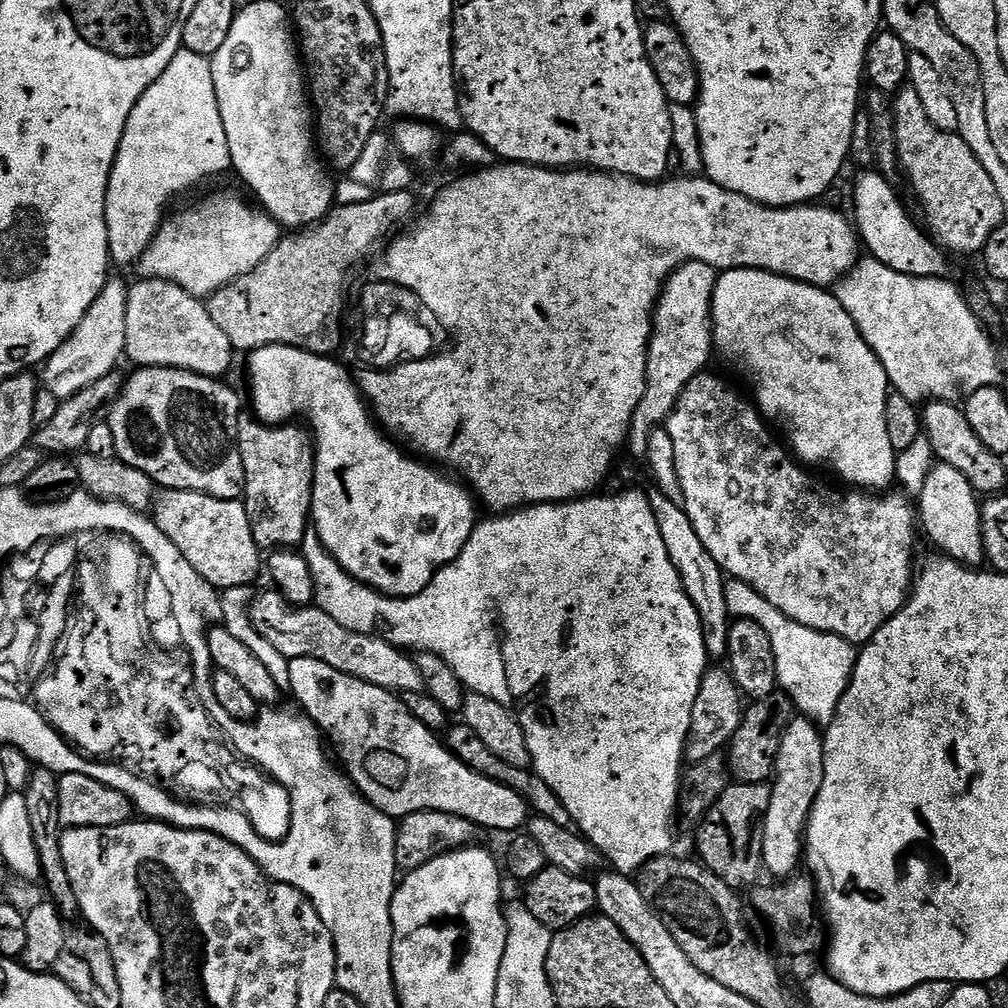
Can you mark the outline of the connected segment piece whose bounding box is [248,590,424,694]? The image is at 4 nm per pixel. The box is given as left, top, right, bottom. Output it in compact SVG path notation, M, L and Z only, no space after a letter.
M269 590L249 606L248 620L253 630L269 644L268 648L278 651L288 661L294 658L318 658L318 662L326 662L326 666L334 666L334 670L342 674L350 674L388 692L424 692L424 683L418 674L415 659L407 651L389 644L379 634L354 634L354 630L338 626L338 622L334 622L334 618L330 618L330 614L320 608L294 608L279 592Z

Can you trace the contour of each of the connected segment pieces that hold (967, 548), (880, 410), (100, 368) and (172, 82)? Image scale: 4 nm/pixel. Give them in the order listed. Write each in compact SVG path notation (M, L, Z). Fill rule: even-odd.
M933 463L918 497L918 524L926 535L932 538L933 549L957 560L965 566L980 566L985 563L982 518L980 517L981 497L970 486L966 474L954 470L954 466Z
M730 268L724 271L721 271L716 277L716 285L714 286L714 294L712 295L712 339L714 341L714 348L717 353L720 352L745 376L746 379L752 383L752 392L751 395L754 397L754 403L757 408L760 409L761 416L764 417L765 421L777 424L778 427L784 431L783 439L786 441L787 447L790 449L791 455L795 457L801 465L804 466L813 466L812 464L817 464L820 468L829 468L832 472L837 472L842 479L848 483L848 486L851 486L856 490L888 490L893 487L895 478L896 478L896 458L897 452L894 450L894 446L890 446L890 433L886 431L886 402L888 401L890 395L890 385L888 382L888 375L886 370L882 366L882 362L874 354L874 350L868 345L867 342L862 338L862 334L858 330L858 326L854 322L854 318L850 318L850 314L846 314L846 310L842 306L842 302L838 302L838 298L831 291L825 290L823 287L814 285L814 284L804 284L801 280L791 280L788 276L776 276L772 272L764 272L761 268Z
M116 278L109 279L108 285L94 298L94 306L86 310L86 318L78 322L74 334L43 365L43 387L54 394L59 401L69 400L78 390L86 390L98 378L117 371L116 363L124 356L126 346L126 302L128 301L127 283Z
M181 50L170 66L166 66L164 73L146 90L146 94L138 98L118 146L106 194L106 230L111 263L135 265L165 221L164 207L191 184L200 184L207 176L216 176L231 168L226 130L222 126L222 114L218 110L218 98L214 90L211 59Z

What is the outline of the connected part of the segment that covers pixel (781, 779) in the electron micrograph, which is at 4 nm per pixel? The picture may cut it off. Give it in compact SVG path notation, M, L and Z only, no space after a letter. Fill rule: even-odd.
M794 718L790 722L790 726L786 726L786 734L782 734L782 746L780 746L778 750L778 758L776 759L775 762L775 770L773 772L773 780L771 783L772 790L771 790L770 806L767 807L767 812L764 815L764 821L761 824L761 831L760 831L760 839L763 842L764 868L767 873L769 871L772 875L774 875L772 877L774 878L789 877L798 870L796 868L799 862L801 865L804 856L804 839L806 836L809 814L812 812L813 804L817 800L818 792L822 788L822 781L824 778L825 778L824 738L821 729L817 728L816 725L813 724L812 721L807 718Z

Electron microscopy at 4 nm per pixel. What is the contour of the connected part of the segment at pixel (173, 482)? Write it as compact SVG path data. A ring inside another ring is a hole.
M137 367L135 371L136 373L132 377L129 375L125 379L123 390L120 391L118 398L112 403L106 416L106 423L113 430L116 455L121 462L142 470L147 476L152 477L153 485L164 490L198 491L204 495L212 495L216 499L240 500L244 494L244 463L242 462L242 454L238 454L236 435L238 434L238 418L242 414L242 408L240 408L240 400L236 397L235 390L227 388L223 379L200 376L197 372L187 372L181 368Z

